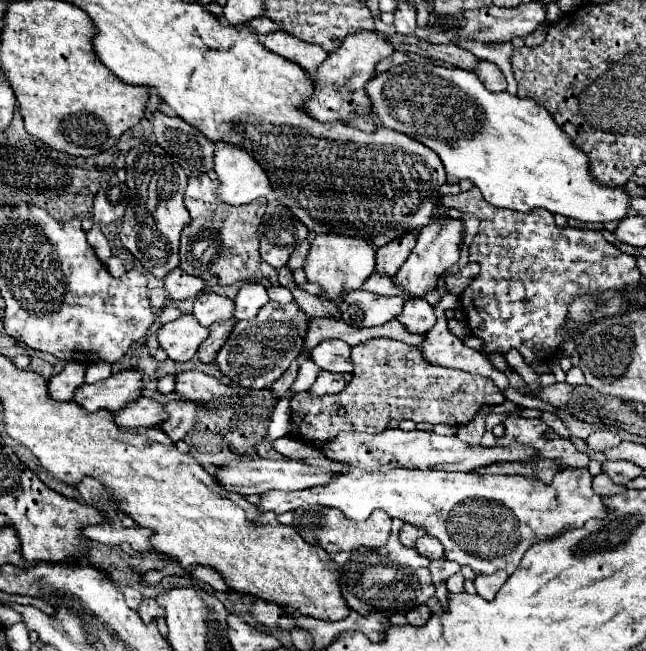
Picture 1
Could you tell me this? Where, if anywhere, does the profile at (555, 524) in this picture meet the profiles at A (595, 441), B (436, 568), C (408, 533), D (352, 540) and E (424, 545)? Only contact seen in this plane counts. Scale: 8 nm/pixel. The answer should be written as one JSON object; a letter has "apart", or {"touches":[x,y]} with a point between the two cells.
{"A":"apart","B":{"touches":[451,561]},"C":{"touches":[416,526]},"D":{"touches":[343,513]},"E":{"touches":[438,541]}}

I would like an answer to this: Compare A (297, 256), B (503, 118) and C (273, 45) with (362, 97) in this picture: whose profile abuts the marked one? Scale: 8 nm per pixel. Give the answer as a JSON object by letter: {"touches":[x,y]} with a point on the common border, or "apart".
{"A":"apart","B":{"touches":[371,101]},"C":{"touches":[319,66]}}

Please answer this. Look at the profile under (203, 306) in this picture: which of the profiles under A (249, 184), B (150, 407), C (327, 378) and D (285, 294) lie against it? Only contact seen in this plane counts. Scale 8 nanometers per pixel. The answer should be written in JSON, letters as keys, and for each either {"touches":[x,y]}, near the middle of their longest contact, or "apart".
{"A":"apart","B":"apart","C":"apart","D":"apart"}

